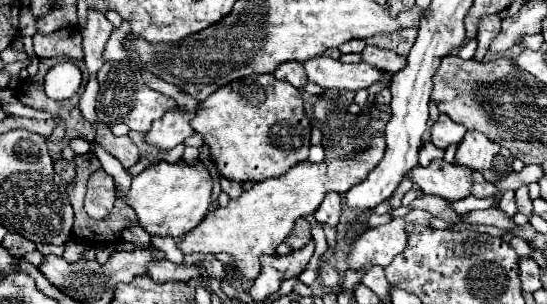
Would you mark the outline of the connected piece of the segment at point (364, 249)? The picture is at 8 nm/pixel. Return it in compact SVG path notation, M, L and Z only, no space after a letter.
M411 210L403 218L393 218L391 222L369 228L363 234L359 234L347 252L347 268L349 270L363 270L367 264L387 268L391 260L405 248L407 244L407 232L403 230L405 222L415 224L429 224L431 214L425 210Z

